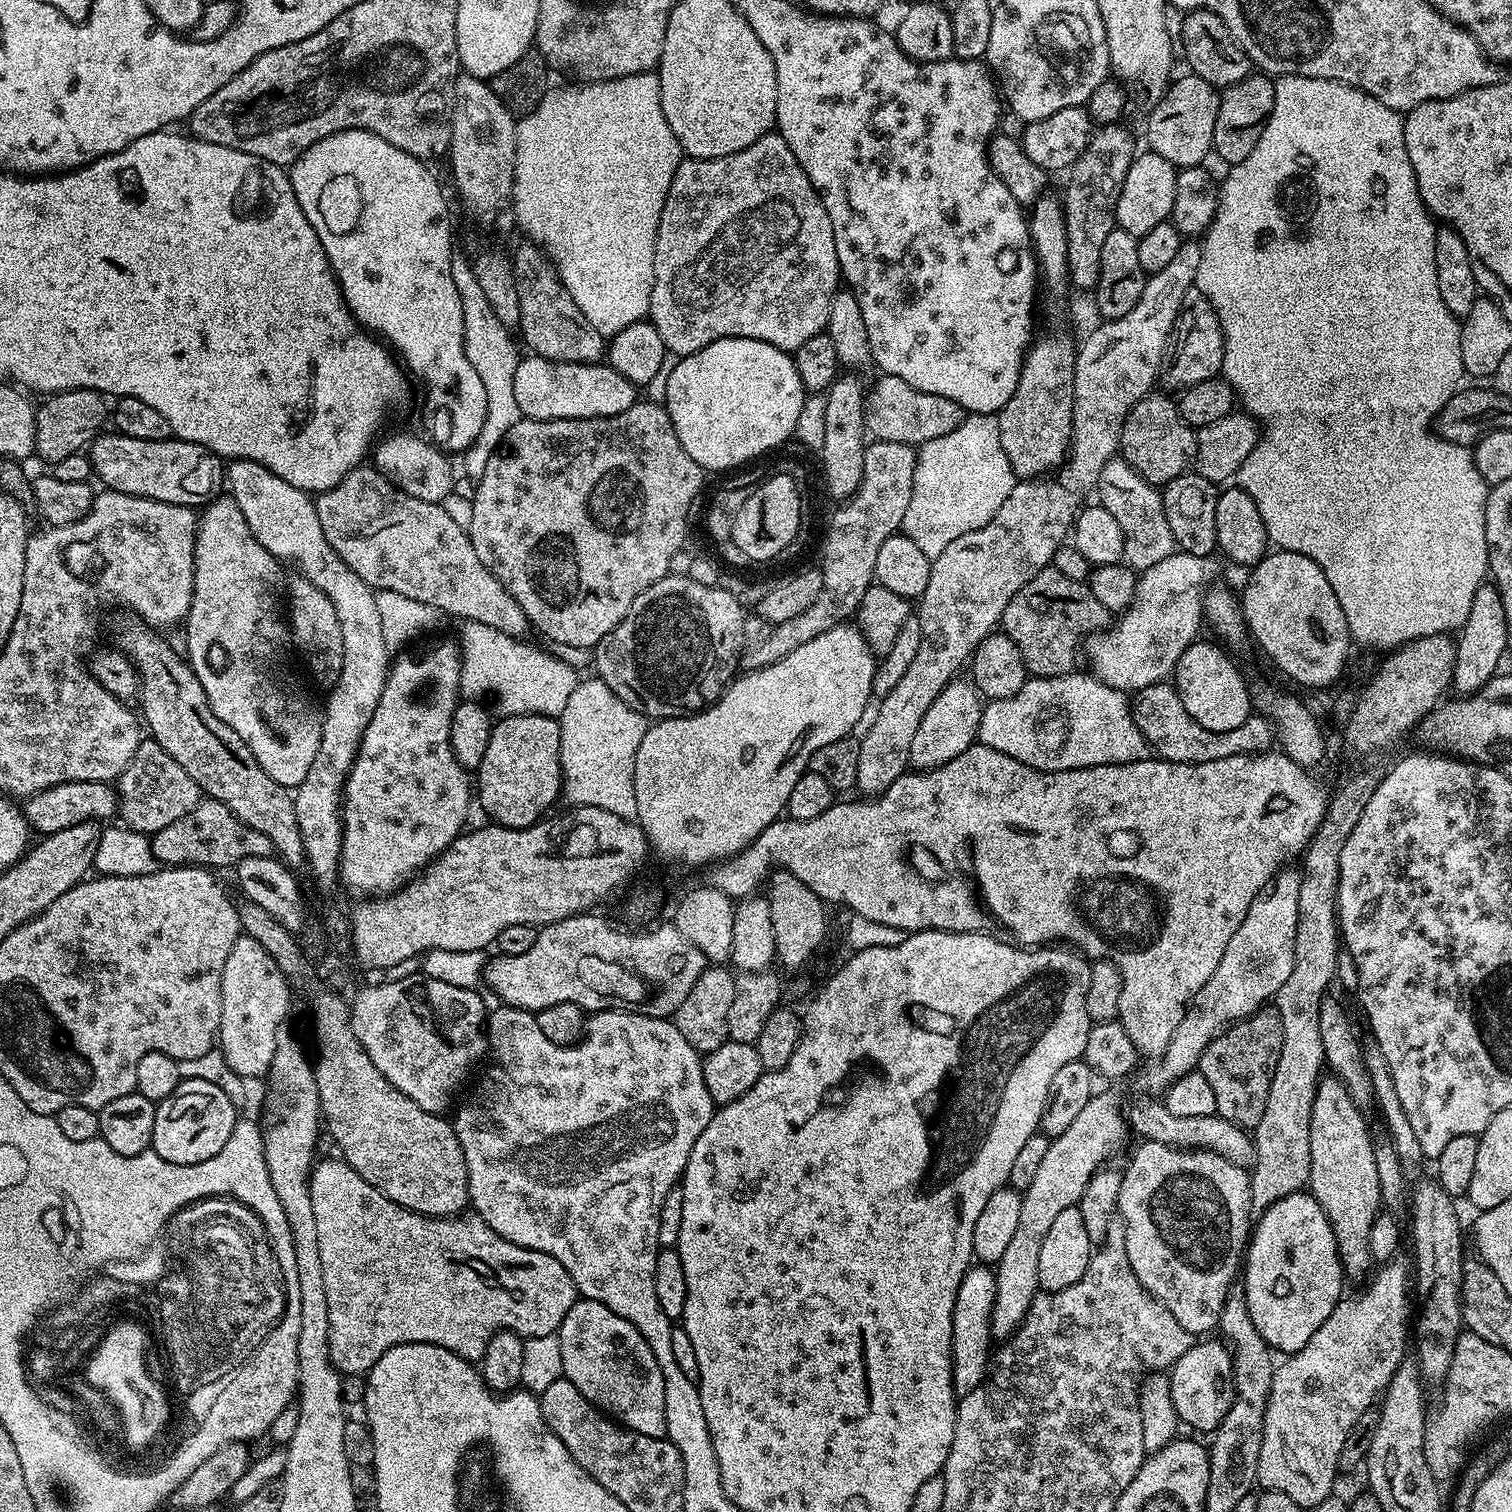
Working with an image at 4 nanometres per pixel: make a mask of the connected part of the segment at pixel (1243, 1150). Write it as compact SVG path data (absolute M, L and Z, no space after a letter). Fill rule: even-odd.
M1156 1102L1134 1105L1132 1109L1127 1109L1126 1119L1135 1131L1137 1128L1141 1132L1141 1137L1157 1140L1169 1148L1213 1152L1241 1166L1247 1165L1254 1156L1253 1137L1234 1122L1223 1120L1218 1115L1206 1118L1174 1118L1174 1114L1170 1114L1170 1110L1166 1110L1163 1103Z

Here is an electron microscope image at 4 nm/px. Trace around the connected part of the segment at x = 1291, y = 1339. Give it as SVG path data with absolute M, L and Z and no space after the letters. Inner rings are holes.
M1307 1191L1290 1194L1271 1204L1265 1212L1259 1213L1246 1245L1242 1283L1246 1306L1250 1306L1250 1318L1273 1353L1291 1354L1302 1350L1302 1346L1306 1346L1306 1342L1310 1342L1310 1337L1317 1332L1318 1326L1330 1318L1330 1310L1334 1310L1336 1303L1345 1295L1344 1264L1338 1254L1334 1230L1322 1206L1318 1206L1316 1199Z

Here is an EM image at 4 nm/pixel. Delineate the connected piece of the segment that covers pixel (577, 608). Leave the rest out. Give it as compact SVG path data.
M641 399L634 406L630 406L630 410L622 410L622 414L603 416L602 418L586 418L585 420L530 420L522 418L518 422L514 422L514 426L510 426L510 430L506 430L506 438L502 438L495 454L490 458L490 463L486 466L486 474L482 474L482 478L475 481L475 492L470 499L472 521L467 521L466 531L472 537L472 545L478 550L478 556L482 558L482 562L492 569L494 575L506 586L506 590L510 590L510 594L516 599L518 606L522 606L522 610L527 614L528 621L535 628L535 631L537 628L538 631L545 632L556 644L565 644L568 648L592 650L602 642L602 638L606 638L606 634L610 634L610 630L614 630L614 626L618 626L618 622L622 622L622 618L626 618L630 606L634 606L634 598L638 598L638 594L642 594L642 590L654 586L654 582L669 575L671 568L668 567L671 566L672 559L679 554L680 547L683 546L684 539L688 536L688 515L691 514L692 507L695 506L696 499L699 498L700 491L704 488L704 476L706 477L705 469L700 468L698 462L694 462L694 458L690 458L690 454L686 454L686 450L682 450L682 442L678 442L678 434L670 422L670 414L660 402L651 404L650 401Z

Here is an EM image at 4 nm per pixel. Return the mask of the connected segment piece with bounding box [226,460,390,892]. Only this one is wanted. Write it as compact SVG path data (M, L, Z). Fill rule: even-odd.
M234 460L226 468L226 484L230 489L232 500L238 502L242 514L246 518L252 533L270 555L285 565L293 564L300 568L299 575L309 580L318 590L322 590L334 602L334 610L342 626L342 644L344 646L344 665L342 674L336 684L331 685L328 696L328 709L323 709L324 725L322 726L322 742L318 746L318 754L314 754L314 762L306 778L294 789L294 810L298 814L298 830L302 830L304 843L304 859L307 871L312 871L312 880L328 892L337 887L340 875L340 855L342 854L342 838L344 837L344 821L342 819L342 797L344 783L348 780L348 771L356 761L360 752L360 744L364 740L366 730L370 726L370 718L374 718L374 710L382 698L382 690L388 681L390 671L390 641L382 634L382 614L378 610L376 592L330 546L326 534L322 530L322 522L318 522L318 514L313 497L307 492L298 490L298 486L290 486L286 478L278 478L266 466L249 460Z

